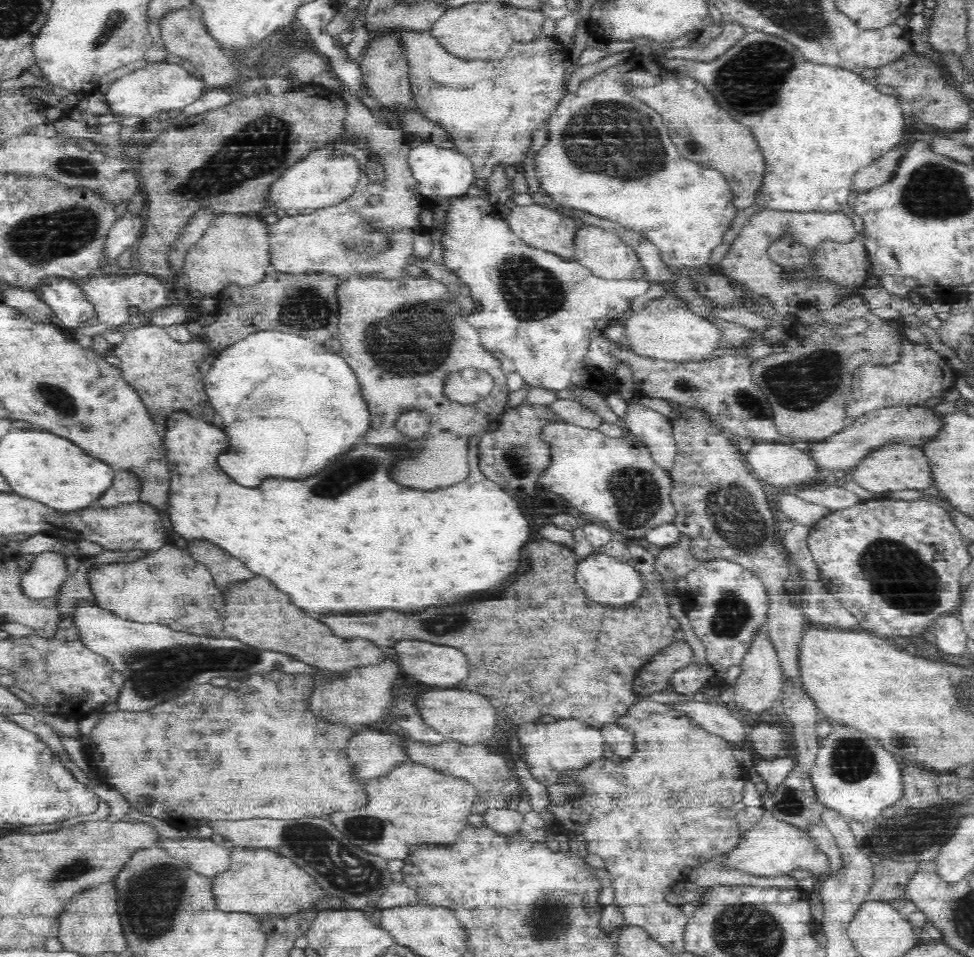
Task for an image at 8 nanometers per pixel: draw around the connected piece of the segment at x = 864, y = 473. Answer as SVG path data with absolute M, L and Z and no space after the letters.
M888 442L876 446L858 462L855 469L849 471L853 479L863 489L874 493L887 493L888 491L926 488L932 482L930 472L932 464L924 454L924 444L908 444L907 442Z

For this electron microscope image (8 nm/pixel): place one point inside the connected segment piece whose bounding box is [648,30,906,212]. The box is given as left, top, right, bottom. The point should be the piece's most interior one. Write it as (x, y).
(817, 124)

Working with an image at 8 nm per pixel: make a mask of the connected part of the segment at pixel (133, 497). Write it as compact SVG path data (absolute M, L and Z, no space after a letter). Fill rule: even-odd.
M117 468L114 484L108 489L100 500L94 504L100 506L116 506L124 503L138 502L141 500L142 478L133 470Z

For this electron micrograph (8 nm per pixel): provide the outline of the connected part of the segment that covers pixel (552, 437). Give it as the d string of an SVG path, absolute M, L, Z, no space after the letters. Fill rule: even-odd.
M560 423L544 429L543 439L551 444L552 460L539 484L561 495L584 517L602 522L613 532L622 532L628 538L644 537L649 530L676 518L677 510L670 496L669 471L654 460L648 447L638 437L629 433L610 437L598 429Z

